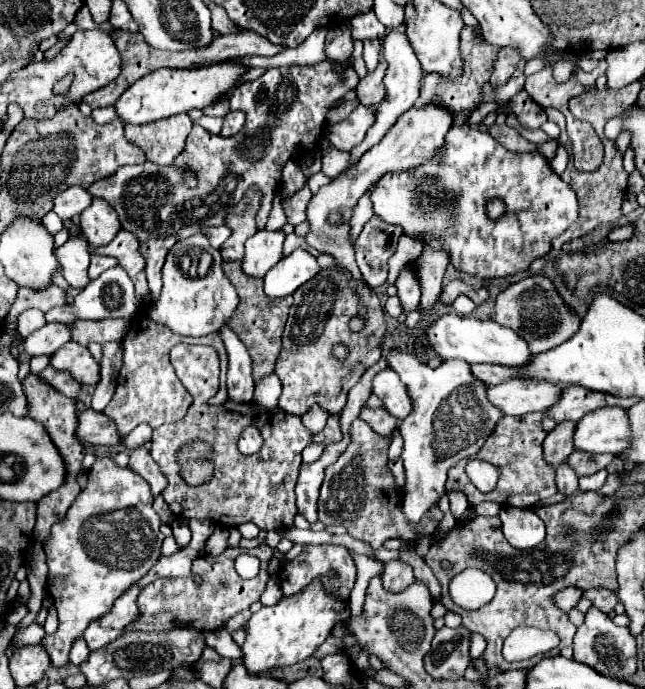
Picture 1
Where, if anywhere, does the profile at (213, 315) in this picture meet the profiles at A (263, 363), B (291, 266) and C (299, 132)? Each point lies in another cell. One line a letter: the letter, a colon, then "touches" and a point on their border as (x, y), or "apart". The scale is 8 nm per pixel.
A: touches (234, 288)
B: apart
C: touches (165, 260)

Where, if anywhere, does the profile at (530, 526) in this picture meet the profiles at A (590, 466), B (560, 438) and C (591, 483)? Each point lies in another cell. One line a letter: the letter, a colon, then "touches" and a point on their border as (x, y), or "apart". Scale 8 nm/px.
A: apart
B: apart
C: apart

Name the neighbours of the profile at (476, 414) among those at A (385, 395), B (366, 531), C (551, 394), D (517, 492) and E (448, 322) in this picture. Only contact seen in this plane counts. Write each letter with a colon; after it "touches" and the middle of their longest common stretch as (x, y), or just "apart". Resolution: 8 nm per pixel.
A: touches (406, 388)
B: touches (406, 516)
C: touches (492, 403)
D: touches (490, 435)
E: touches (457, 358)

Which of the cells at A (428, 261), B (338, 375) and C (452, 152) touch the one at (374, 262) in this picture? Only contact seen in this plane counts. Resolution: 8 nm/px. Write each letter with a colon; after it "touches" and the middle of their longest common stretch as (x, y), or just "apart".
A: apart
B: touches (367, 285)
C: touches (390, 223)

